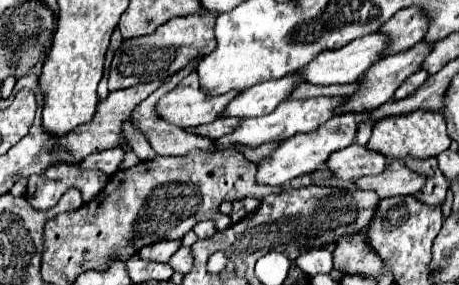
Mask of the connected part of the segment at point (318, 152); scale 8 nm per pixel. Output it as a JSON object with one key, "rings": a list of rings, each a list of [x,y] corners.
{"rings":[[[345,113],[339,117],[331,117],[329,121],[321,123],[315,131],[309,133],[295,133],[293,137],[281,141],[271,155],[263,157],[257,163],[257,183],[259,185],[287,185],[291,179],[305,175],[305,173],[313,173],[317,169],[321,169],[329,157],[329,153],[339,151],[343,147],[347,147],[349,143],[355,141],[357,135],[357,119],[353,113]]]}

